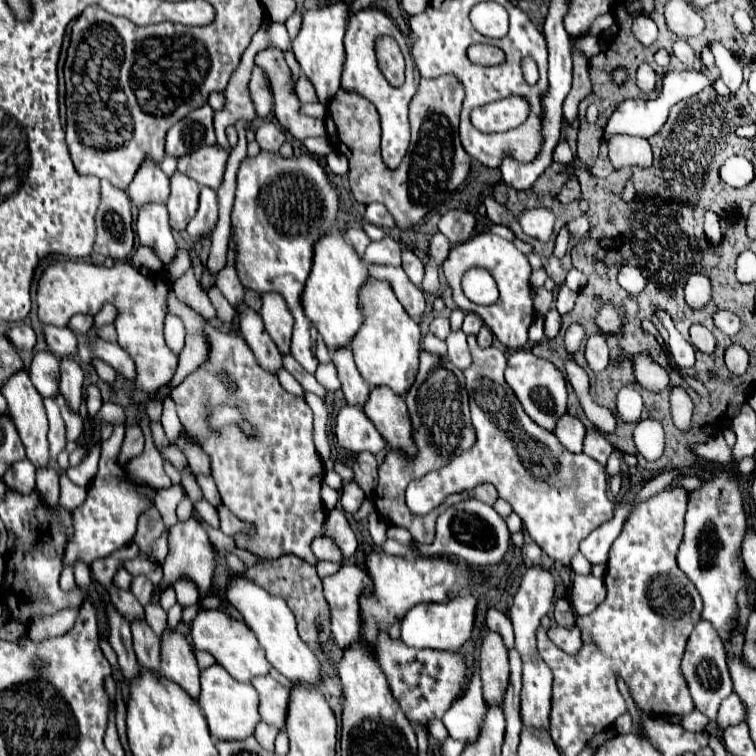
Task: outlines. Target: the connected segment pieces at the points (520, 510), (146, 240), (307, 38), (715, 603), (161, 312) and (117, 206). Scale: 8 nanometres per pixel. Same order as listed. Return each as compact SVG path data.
M504 374L464 376L478 440L448 466L410 482L406 488L408 508L414 514L428 514L448 494L490 482L496 486L500 498L510 502L512 510L522 518L532 540L552 560L570 566L578 544L614 516L614 504L606 494L608 478L604 466L586 454L572 454L552 432L542 430L522 410Z
M148 204L140 210L136 222L138 240L142 246L150 248L164 268L168 268L178 252L178 244L172 236L168 224L168 212L164 204Z
M336 2L318 10L308 10L304 14L302 28L298 36L292 42L292 50L296 60L300 62L300 68L308 76L308 80L314 84L318 100L322 104L330 102L334 94L340 88L340 76L342 76L342 66L346 58L344 50L344 32L348 28L348 18L350 18L350 6L346 2Z
M716 472L714 478L706 480L700 490L690 492L684 540L680 544L676 562L678 568L694 582L696 590L704 600L702 618L712 622L720 638L730 636L730 626L736 614L736 592L746 586L744 562L740 558L740 544L746 532L746 518L742 508L742 494L736 478L724 472Z
M62 259L52 262L38 280L36 302L38 318L42 324L66 326L74 314L98 314L100 308L110 302L118 308L118 318L114 322L118 330L118 344L130 354L136 366L134 384L142 392L154 392L162 384L170 382L178 358L164 342L164 318L166 318L166 294L168 288L162 278L142 276L132 270L128 262L118 262L112 268L96 266L86 260Z
M102 182L102 200L96 212L96 242L94 252L114 260L126 260L132 254L132 212L124 190Z

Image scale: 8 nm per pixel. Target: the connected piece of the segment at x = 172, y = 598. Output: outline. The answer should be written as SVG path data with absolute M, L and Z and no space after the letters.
M165 588L161 593L159 594L159 603L162 606L162 608L167 612L175 603L176 600L176 594L174 589L172 588Z

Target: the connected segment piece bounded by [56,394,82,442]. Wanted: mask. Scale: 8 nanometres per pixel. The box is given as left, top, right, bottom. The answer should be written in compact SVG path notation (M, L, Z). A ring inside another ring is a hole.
M58 394L56 398L56 404L60 406L60 412L62 412L62 418L66 422L66 438L68 442L76 442L76 438L82 434L82 418L78 412L74 412L70 406L68 406L68 400Z

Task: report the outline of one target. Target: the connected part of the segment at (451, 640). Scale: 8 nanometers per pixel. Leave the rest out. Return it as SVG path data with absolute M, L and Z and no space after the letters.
M462 594L458 598L452 598L448 602L440 604L416 604L412 610L408 610L402 618L402 630L400 638L408 646L414 648L436 648L436 650L458 650L462 648L470 638L476 622L476 604L478 598L472 594Z

